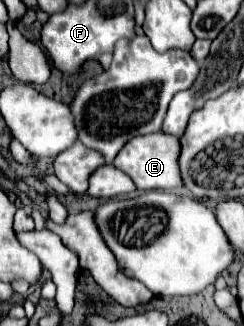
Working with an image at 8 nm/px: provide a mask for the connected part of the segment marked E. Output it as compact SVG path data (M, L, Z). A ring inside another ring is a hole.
M155 132L149 136L131 138L131 142L125 144L125 150L117 154L113 164L127 176L131 176L131 180L137 184L139 190L177 190L183 186L179 170L179 154L181 154L181 142L177 136Z

